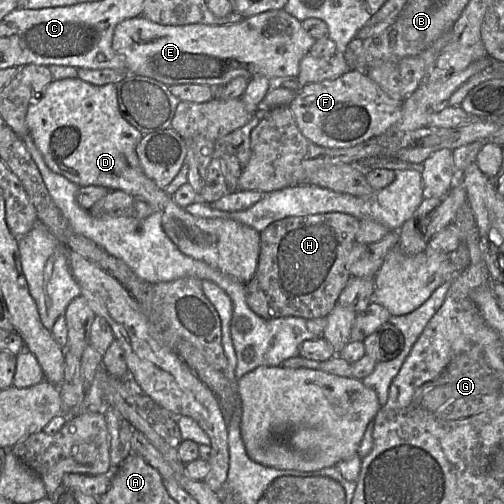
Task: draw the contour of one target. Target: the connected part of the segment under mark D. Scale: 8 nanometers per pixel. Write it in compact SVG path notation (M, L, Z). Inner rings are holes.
M78 77L53 80L43 94L30 104L26 123L34 143L53 172L66 177L80 187L103 186L110 191L121 190L136 199L146 201L154 212L162 215L165 233L183 254L203 261L245 285L254 277L260 254L260 233L233 220L200 218L188 213L174 201L172 195L159 188L145 175L137 155L137 146L144 134L121 114L115 83L94 85Z

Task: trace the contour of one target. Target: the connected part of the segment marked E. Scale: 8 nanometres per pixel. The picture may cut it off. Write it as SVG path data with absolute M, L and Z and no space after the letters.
M284 9L270 10L260 13L242 21L229 25L206 25L206 24L187 24L187 25L163 25L151 21L141 16L128 18L120 22L114 31L113 48L114 50L125 57L127 72L129 74L138 74L156 79L166 85L175 84L203 84L203 85L226 85L229 81L236 77L245 77L248 80L255 76L266 76L270 79L274 78L289 78L296 79L299 73L299 66L302 58L310 52L311 47L316 42L316 39L311 37L302 27L302 22L290 15Z

